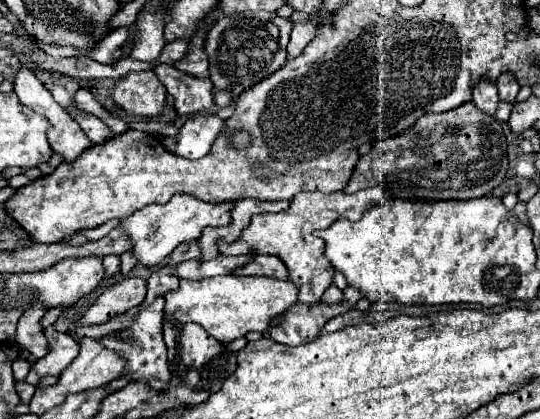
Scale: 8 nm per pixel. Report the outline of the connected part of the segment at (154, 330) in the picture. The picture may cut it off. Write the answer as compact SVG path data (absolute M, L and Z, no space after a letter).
M158 297L146 311L142 311L136 321L122 331L122 335L130 337L130 339L102 339L104 345L112 351L116 351L118 355L122 355L126 359L126 373L124 377L130 377L132 381L140 381L140 383L148 383L154 389L164 389L170 383L170 369L166 363L166 345L162 339L162 307L164 307L164 299Z

